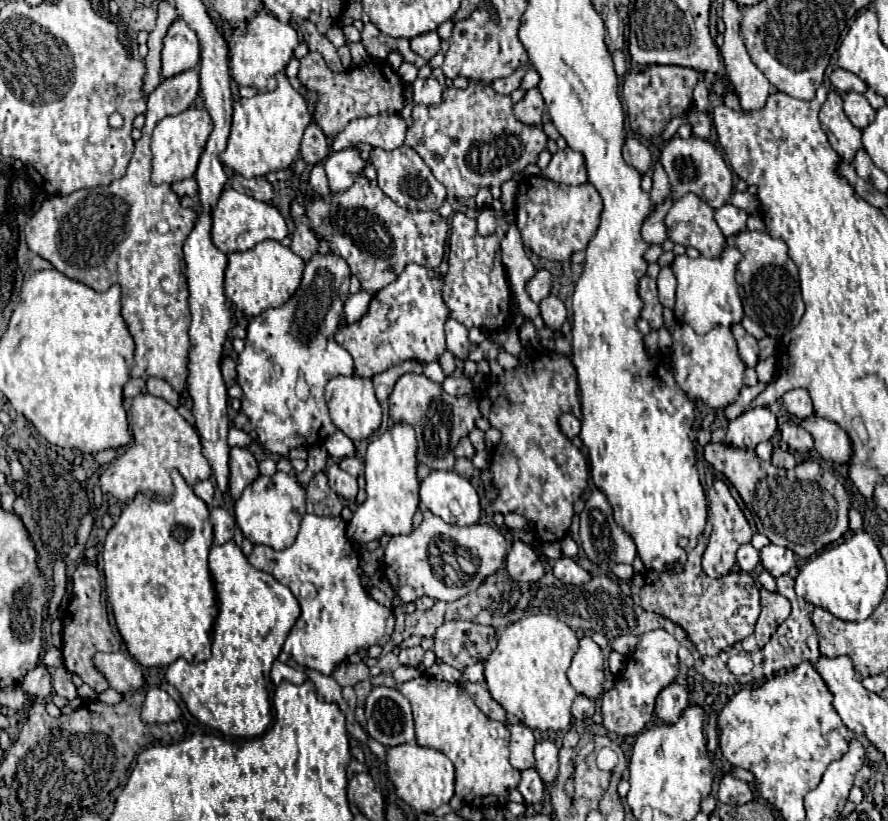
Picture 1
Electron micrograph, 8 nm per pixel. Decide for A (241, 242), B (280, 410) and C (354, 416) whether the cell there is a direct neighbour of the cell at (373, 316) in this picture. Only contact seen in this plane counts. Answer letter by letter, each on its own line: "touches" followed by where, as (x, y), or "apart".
A: apart
B: touches (345, 348)
C: touches (363, 377)

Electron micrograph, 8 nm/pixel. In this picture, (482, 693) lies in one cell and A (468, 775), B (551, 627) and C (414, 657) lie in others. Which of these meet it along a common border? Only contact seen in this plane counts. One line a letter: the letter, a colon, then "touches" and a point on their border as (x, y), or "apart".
A: touches (479, 707)
B: touches (496, 701)
C: apart

